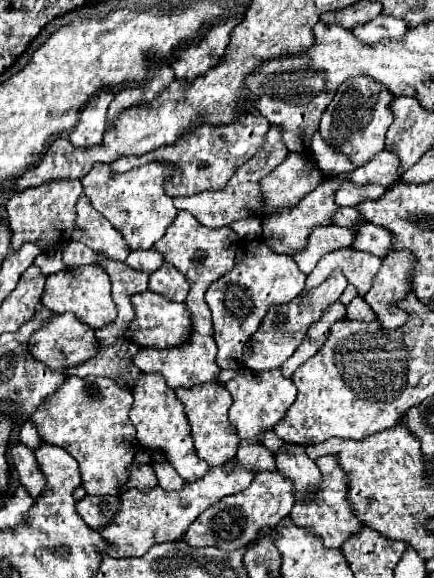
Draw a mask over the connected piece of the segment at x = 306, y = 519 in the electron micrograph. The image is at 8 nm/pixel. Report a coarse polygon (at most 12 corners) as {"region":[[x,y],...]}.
{"region":[[336,454],[316,460],[316,498],[296,502],[290,520],[340,548],[364,524],[348,500]]}

